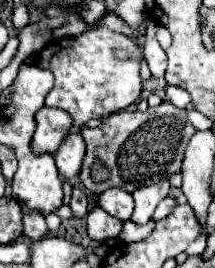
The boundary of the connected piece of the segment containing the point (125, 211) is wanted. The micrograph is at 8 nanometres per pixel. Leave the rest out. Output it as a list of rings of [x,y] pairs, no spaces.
[[[107,189],[99,195],[99,207],[121,221],[127,221],[133,213],[133,197],[121,189]]]

